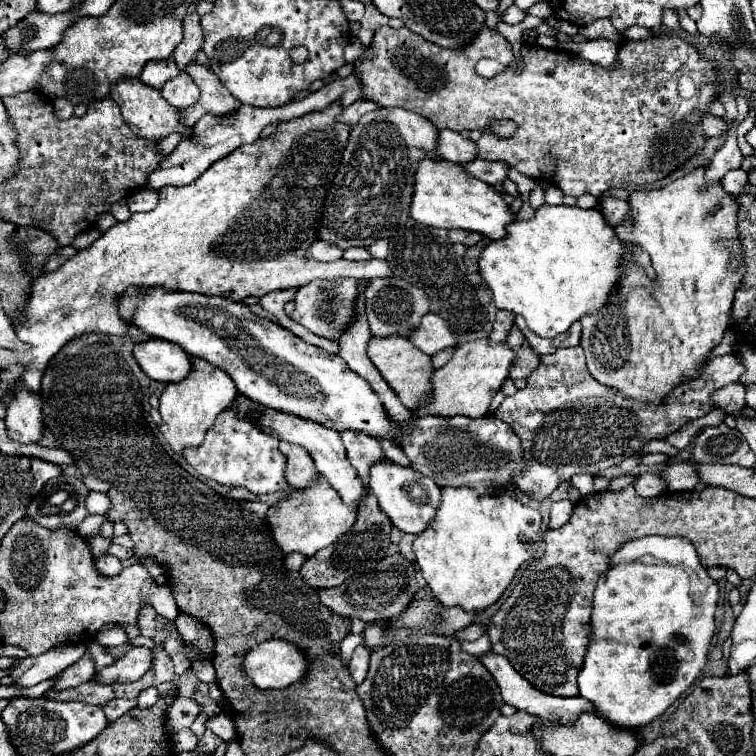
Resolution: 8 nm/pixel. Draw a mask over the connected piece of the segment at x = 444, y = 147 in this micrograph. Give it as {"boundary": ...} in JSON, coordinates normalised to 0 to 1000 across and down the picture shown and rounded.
{"boundary":[[[582,172],[577,196],[579,196],[582,209],[598,212],[598,214],[606,214],[606,217],[624,214],[632,206],[630,190],[622,183],[611,183],[601,172]]]}

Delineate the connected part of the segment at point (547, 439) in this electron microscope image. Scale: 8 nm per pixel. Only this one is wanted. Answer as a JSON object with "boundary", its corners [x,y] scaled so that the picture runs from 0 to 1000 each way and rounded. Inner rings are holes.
{"boundary":[[[767,458],[741,460],[733,468],[714,471],[709,489],[698,497],[696,513],[680,524],[669,524],[661,540],[651,545],[675,561],[690,585],[693,622],[680,632],[680,643],[701,661],[714,664],[725,659],[738,640],[751,638],[765,624],[786,630],[815,616],[860,582],[878,582],[907,558],[942,545],[944,534],[939,532],[939,521],[947,513],[976,505],[981,492],[984,484],[976,481],[968,468],[942,474],[926,487],[921,500],[899,505],[873,534],[860,534],[825,526],[820,516],[791,508],[783,495],[778,495],[775,471]]]}

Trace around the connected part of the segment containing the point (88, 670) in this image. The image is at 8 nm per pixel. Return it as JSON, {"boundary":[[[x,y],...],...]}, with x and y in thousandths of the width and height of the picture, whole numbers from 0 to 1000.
{"boundary":[[[111,865],[106,870],[106,876],[101,876],[101,881],[90,881],[90,886],[82,889],[82,897],[74,902],[71,910],[85,913],[85,910],[98,910],[106,907],[111,902],[116,902],[119,897],[124,897],[127,886],[124,886],[124,873],[119,865]]]}

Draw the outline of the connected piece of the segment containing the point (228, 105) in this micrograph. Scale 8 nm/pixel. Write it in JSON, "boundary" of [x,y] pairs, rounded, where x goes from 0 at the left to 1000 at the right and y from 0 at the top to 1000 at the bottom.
{"boundary":[[[254,82],[254,87],[246,87],[243,93],[257,106],[257,111],[265,116],[265,132],[257,140],[251,140],[249,146],[238,146],[241,161],[246,161],[249,167],[257,167],[272,148],[294,153],[317,140],[317,135],[294,114],[288,101],[278,90],[272,90],[262,82]]]}

